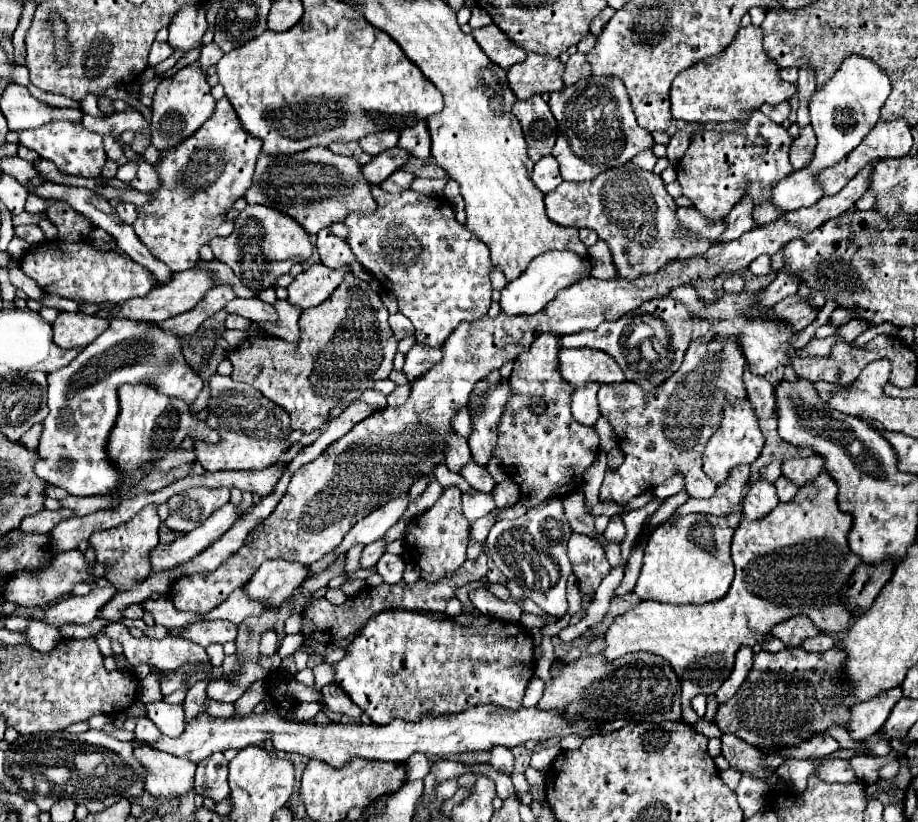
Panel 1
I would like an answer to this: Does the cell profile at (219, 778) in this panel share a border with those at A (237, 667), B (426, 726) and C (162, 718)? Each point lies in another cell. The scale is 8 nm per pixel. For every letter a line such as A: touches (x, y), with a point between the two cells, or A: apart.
A: apart
B: touches (210, 755)
C: apart

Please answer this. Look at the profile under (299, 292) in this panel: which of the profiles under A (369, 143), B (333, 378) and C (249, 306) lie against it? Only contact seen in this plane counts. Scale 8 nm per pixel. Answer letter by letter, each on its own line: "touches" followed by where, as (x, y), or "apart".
A: apart
B: touches (331, 294)
C: apart

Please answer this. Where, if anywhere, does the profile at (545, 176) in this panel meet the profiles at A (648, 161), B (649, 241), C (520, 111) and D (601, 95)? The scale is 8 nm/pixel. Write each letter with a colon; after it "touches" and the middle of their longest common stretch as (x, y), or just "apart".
A: apart
B: touches (553, 189)
C: touches (542, 157)
D: touches (559, 166)

